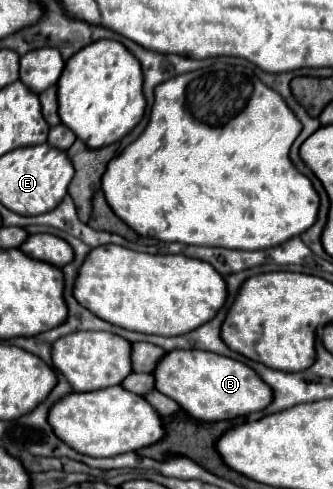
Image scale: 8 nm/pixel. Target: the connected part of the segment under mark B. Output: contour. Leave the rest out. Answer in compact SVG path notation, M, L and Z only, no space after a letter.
M180 349L166 353L154 371L154 379L160 393L176 399L186 413L200 421L236 419L254 411L262 411L268 407L268 403L272 403L272 389L252 367L210 351Z

